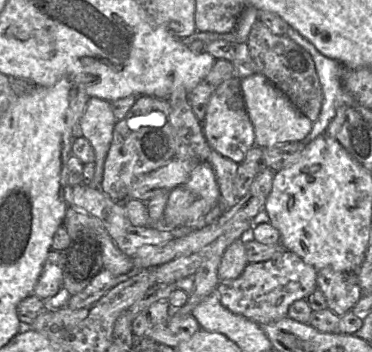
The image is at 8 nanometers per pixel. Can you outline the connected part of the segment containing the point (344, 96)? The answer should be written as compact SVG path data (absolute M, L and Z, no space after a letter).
M289 27L286 36L304 48L312 57L322 88L322 106L309 134L301 141L310 141L326 133L331 120L341 106L355 106L354 97L344 88L342 78L346 67L334 59L324 56L306 38Z

